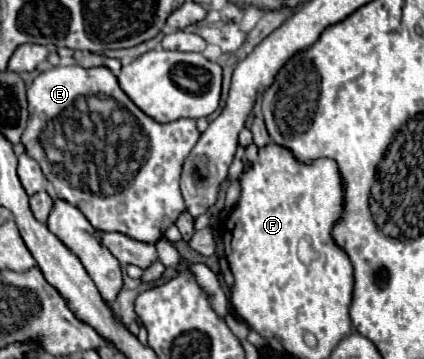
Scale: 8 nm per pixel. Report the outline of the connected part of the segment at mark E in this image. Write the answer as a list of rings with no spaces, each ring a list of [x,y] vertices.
[[[59,65],[35,77],[27,89],[29,121],[23,133],[27,155],[33,157],[55,189],[57,199],[75,205],[99,231],[119,231],[137,241],[155,243],[185,211],[179,175],[185,157],[199,139],[195,121],[179,119],[167,125],[147,117],[119,87],[107,67],[85,69]]]

